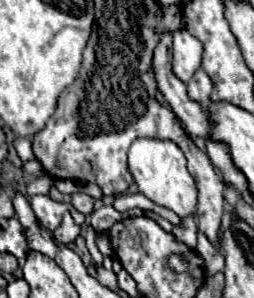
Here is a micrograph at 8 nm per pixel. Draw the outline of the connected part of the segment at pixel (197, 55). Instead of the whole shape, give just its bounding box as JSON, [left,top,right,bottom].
[173,28,203,82]

